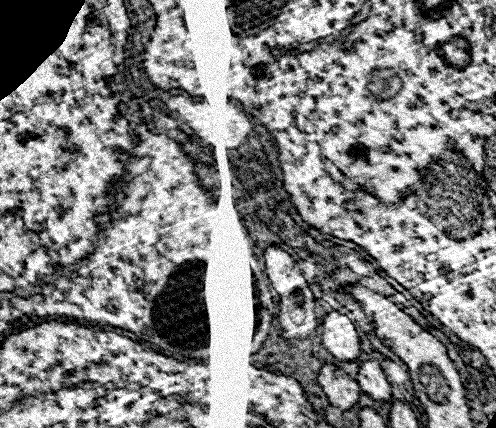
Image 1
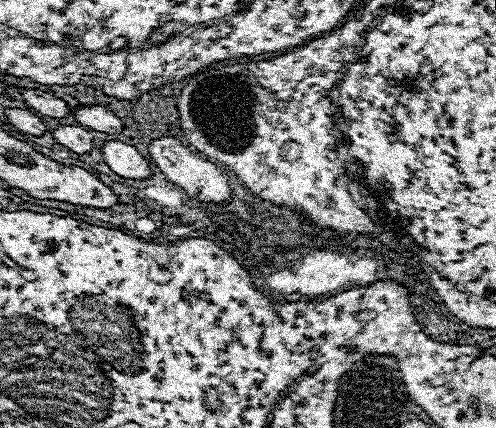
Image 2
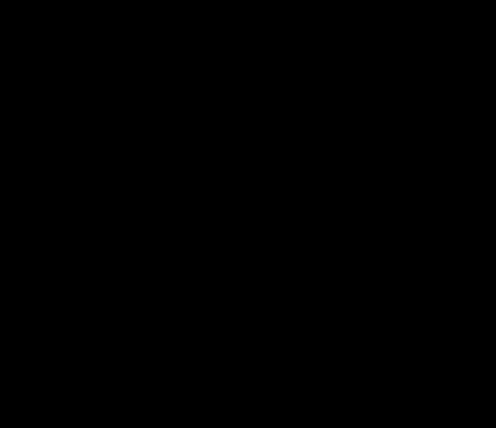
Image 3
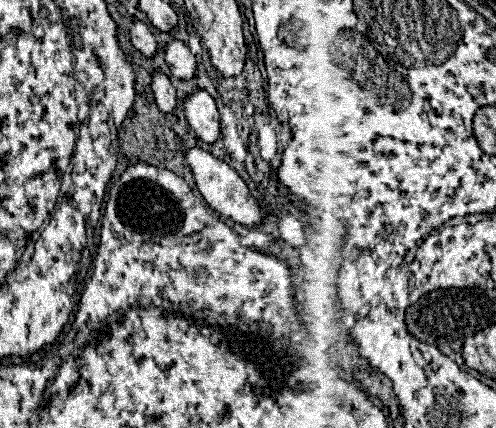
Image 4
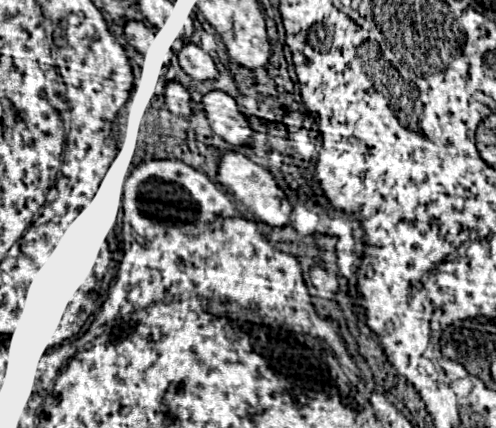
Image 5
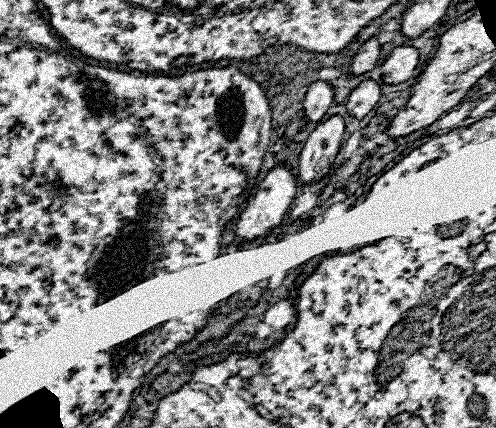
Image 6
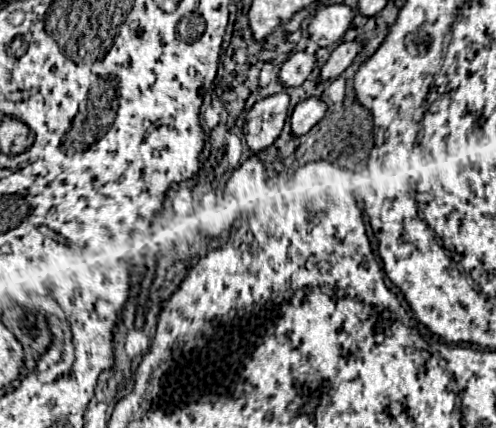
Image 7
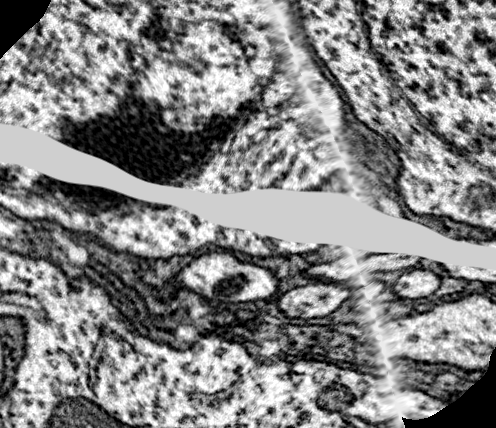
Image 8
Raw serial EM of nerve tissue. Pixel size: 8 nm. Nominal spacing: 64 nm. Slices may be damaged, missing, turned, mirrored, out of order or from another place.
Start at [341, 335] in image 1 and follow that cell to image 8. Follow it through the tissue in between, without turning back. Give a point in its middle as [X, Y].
[311, 301]

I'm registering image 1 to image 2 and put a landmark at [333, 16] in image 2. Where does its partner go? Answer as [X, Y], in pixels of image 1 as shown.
[51, 326]

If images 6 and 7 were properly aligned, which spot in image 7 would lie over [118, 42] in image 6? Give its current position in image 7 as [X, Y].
[423, 289]

